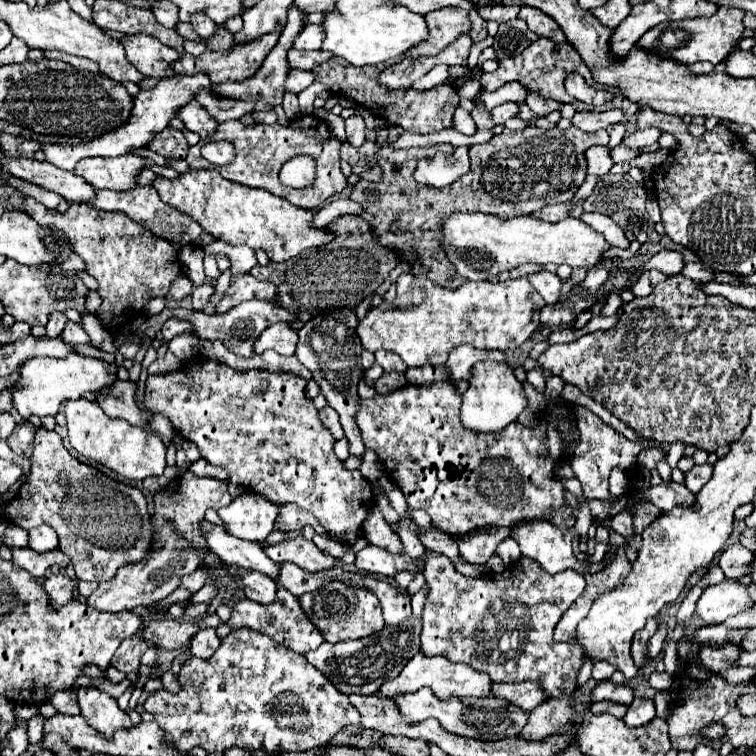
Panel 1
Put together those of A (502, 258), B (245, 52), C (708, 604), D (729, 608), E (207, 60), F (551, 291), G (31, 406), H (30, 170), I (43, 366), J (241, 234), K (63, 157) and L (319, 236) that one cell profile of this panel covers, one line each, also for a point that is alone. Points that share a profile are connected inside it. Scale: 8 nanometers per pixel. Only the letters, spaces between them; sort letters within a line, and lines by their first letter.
A
B E
C D
F
G I
H
J L
K

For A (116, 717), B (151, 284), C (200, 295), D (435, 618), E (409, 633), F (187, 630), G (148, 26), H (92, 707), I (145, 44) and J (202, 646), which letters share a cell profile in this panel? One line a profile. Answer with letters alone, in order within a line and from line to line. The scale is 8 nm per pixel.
A H
B
C
D
E
F
G
I
J

